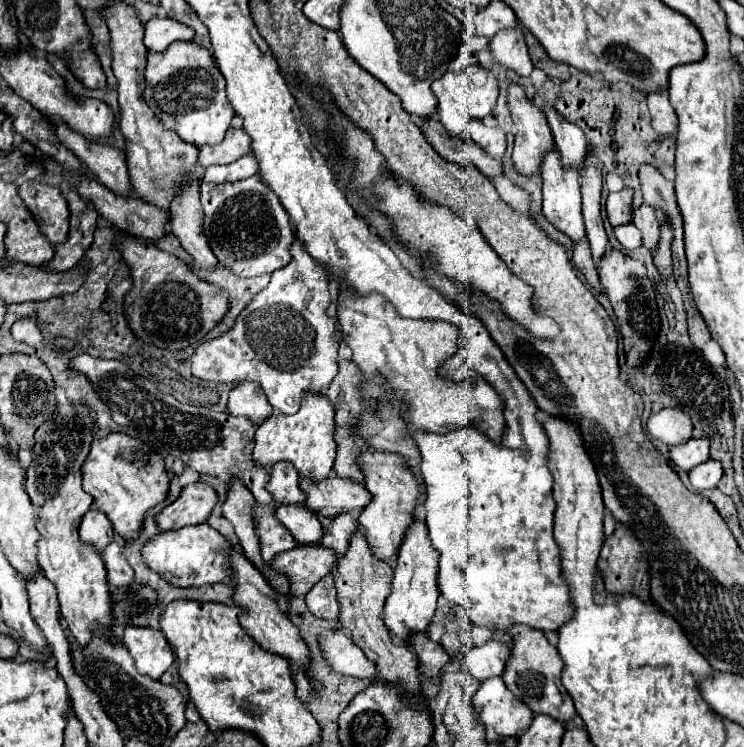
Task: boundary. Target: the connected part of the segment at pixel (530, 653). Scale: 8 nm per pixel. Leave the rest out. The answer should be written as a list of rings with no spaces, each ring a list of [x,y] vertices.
[[[513,627],[513,647],[511,647],[511,657],[505,667],[503,681],[507,689],[521,699],[533,713],[545,713],[553,719],[559,719],[561,723],[569,723],[577,713],[573,707],[573,699],[569,691],[561,683],[561,671],[563,671],[563,659],[553,647],[543,631],[537,631],[533,627]]]

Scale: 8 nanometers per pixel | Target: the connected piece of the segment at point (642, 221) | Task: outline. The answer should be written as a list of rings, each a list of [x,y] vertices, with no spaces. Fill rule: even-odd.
[[[643,205],[643,207],[639,207],[635,211],[633,225],[637,225],[637,229],[643,235],[643,243],[641,245],[647,247],[649,251],[655,251],[657,249],[657,243],[659,243],[659,227],[661,227],[659,213],[653,207]]]

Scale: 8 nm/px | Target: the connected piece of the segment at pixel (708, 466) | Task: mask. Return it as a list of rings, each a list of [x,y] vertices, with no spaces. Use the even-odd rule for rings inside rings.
[[[707,459],[705,463],[701,463],[701,465],[693,467],[693,471],[689,471],[689,481],[695,491],[707,491],[707,489],[717,487],[721,475],[723,475],[721,463],[715,459]]]

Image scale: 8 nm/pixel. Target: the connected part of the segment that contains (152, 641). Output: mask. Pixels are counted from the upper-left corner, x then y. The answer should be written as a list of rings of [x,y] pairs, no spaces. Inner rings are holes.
[[[127,627],[123,631],[123,645],[135,659],[137,671],[159,679],[173,663],[173,647],[159,629]]]

